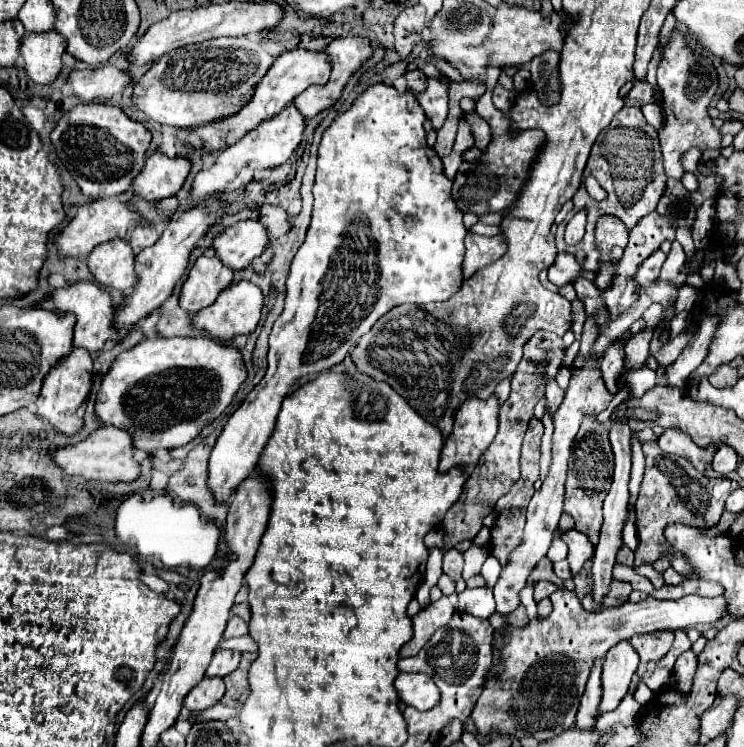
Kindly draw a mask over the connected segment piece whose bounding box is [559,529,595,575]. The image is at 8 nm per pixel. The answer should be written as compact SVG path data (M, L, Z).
M569 529L569 531L559 531L559 537L567 543L567 547L569 547L569 555L567 555L567 561L569 561L569 565L571 565L571 573L573 575L577 575L579 571L581 571L581 567L583 567L583 563L589 559L589 557L593 557L593 545L591 545L591 541L583 535L583 533L579 533L577 529Z

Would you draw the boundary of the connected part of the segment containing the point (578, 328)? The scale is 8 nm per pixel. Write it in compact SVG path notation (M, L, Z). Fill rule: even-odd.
M573 299L573 333L575 333L575 339L581 339L581 331L583 331L583 323L585 323L585 309L583 309L583 303L579 299Z

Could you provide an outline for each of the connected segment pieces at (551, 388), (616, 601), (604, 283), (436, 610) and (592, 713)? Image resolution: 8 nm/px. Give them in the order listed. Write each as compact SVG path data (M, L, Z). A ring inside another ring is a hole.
M549 379L549 383L547 383L547 405L551 407L551 415L555 413L555 409L561 405L561 401L563 401L563 391L557 387L557 383L555 383L555 379Z
M613 579L613 583L609 585L609 595L605 595L605 607L619 607L631 593L631 585L625 581L617 581Z
M609 259L601 261L601 267L599 267L599 271L595 271L595 279L593 279L593 283L597 285L599 291L607 291L611 287L611 279L615 275L615 269L617 269L617 263L611 263Z
M457 593L443 595L439 601L431 603L427 609L419 611L413 617L413 639L401 647L401 651L409 651L411 655L417 655L419 649L429 641L435 629L449 623L451 615L457 611Z
M597 659L591 675L589 675L589 681L587 681L587 689L585 689L585 695L581 699L581 705L579 705L579 711L577 711L577 721L573 727L585 731L585 729L591 729L597 721L597 707L601 703L601 659Z

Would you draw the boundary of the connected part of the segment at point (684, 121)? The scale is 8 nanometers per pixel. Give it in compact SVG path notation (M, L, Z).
M673 33L669 39L669 45L665 49L665 55L657 69L657 83L663 91L663 117L665 123L659 129L659 141L663 151L663 165L667 179L681 179L683 167L679 163L679 157L691 149L707 149L707 147L721 147L721 135L711 125L711 119L707 115L707 107L711 97L715 95L719 81L717 71L705 57L695 57L687 47L679 33Z

